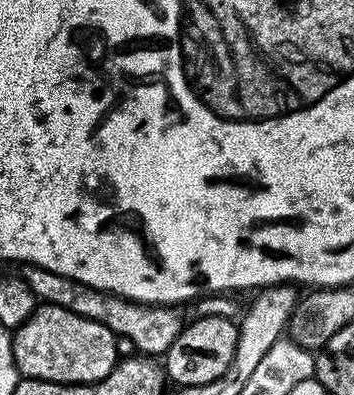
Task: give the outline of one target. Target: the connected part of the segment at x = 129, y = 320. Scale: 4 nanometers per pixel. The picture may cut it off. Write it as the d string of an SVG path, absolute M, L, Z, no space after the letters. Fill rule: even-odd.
M28 265L26 270L25 277L29 288L40 303L60 306L69 312L77 312L77 316L85 316L85 320L97 320L97 324L105 324L105 328L109 328L116 336L125 336L132 340L136 351L142 355L166 355L185 325L185 317L183 318L176 305L159 306L131 302L127 298L98 290L89 284L81 284L81 280L73 280L57 272L49 272L49 268Z

